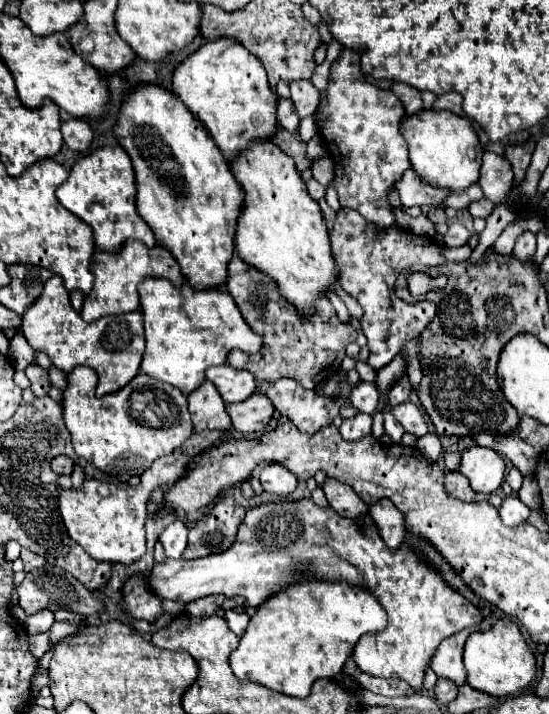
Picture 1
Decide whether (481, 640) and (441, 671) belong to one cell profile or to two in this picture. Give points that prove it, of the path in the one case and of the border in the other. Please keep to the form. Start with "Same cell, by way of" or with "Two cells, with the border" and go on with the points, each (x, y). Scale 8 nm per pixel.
Two cells, with the border (465, 682), (467, 673), (463, 662), (463, 652), (466, 641), (476, 631), (488, 631), (492, 627), (493, 621)

